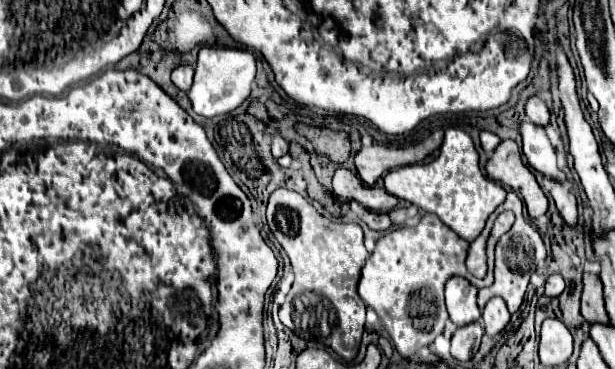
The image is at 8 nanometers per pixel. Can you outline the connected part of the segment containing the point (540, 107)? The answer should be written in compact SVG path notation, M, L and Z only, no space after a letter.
M530 97L526 103L526 115L534 125L546 127L550 123L550 111L540 97Z

